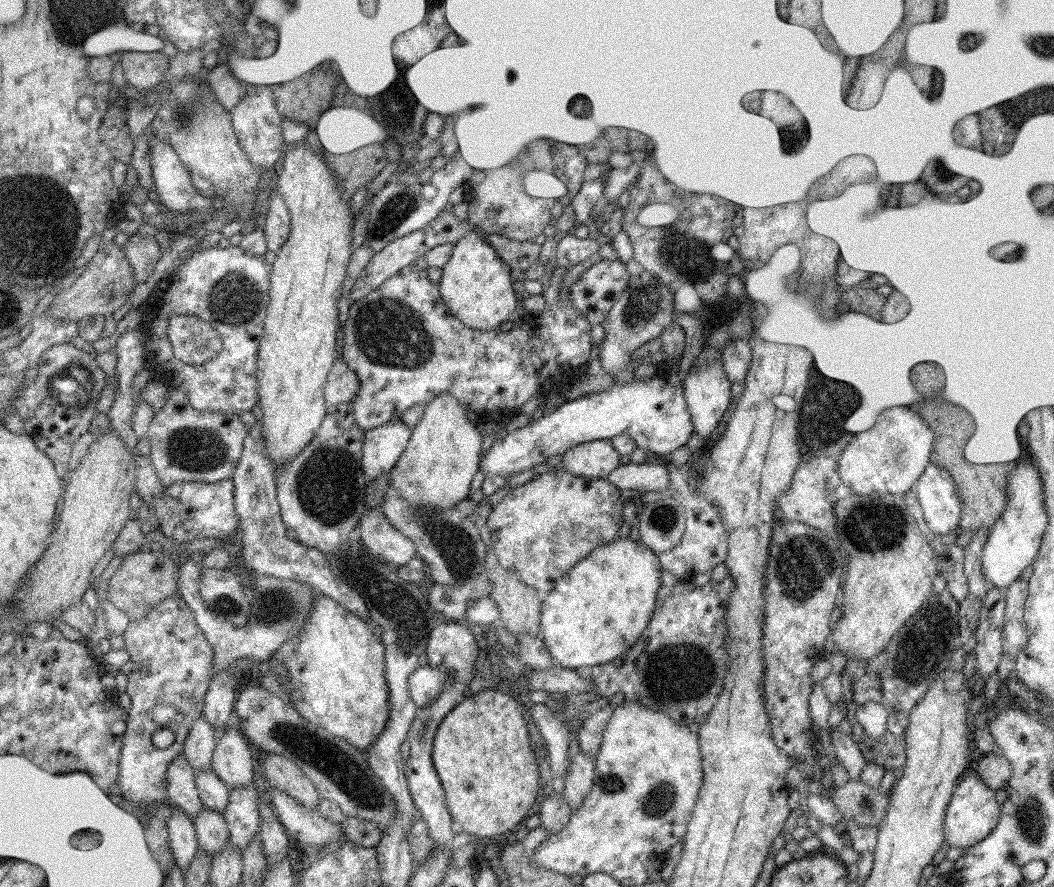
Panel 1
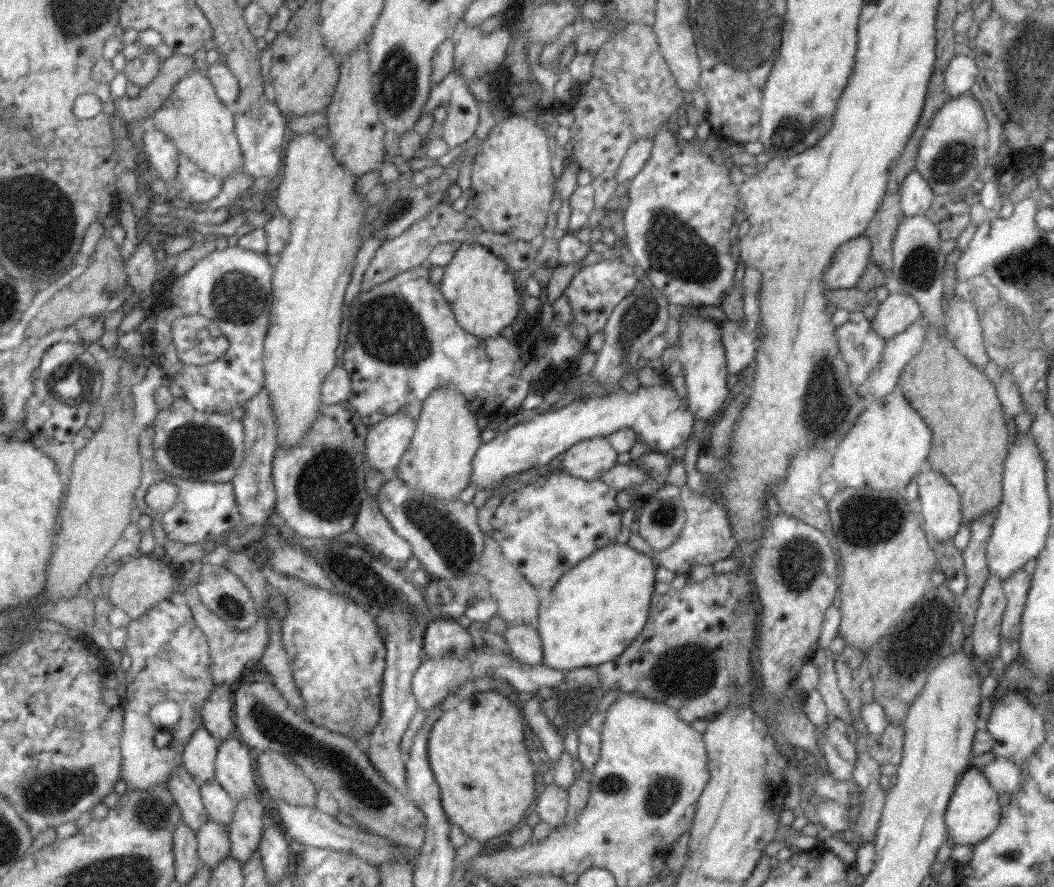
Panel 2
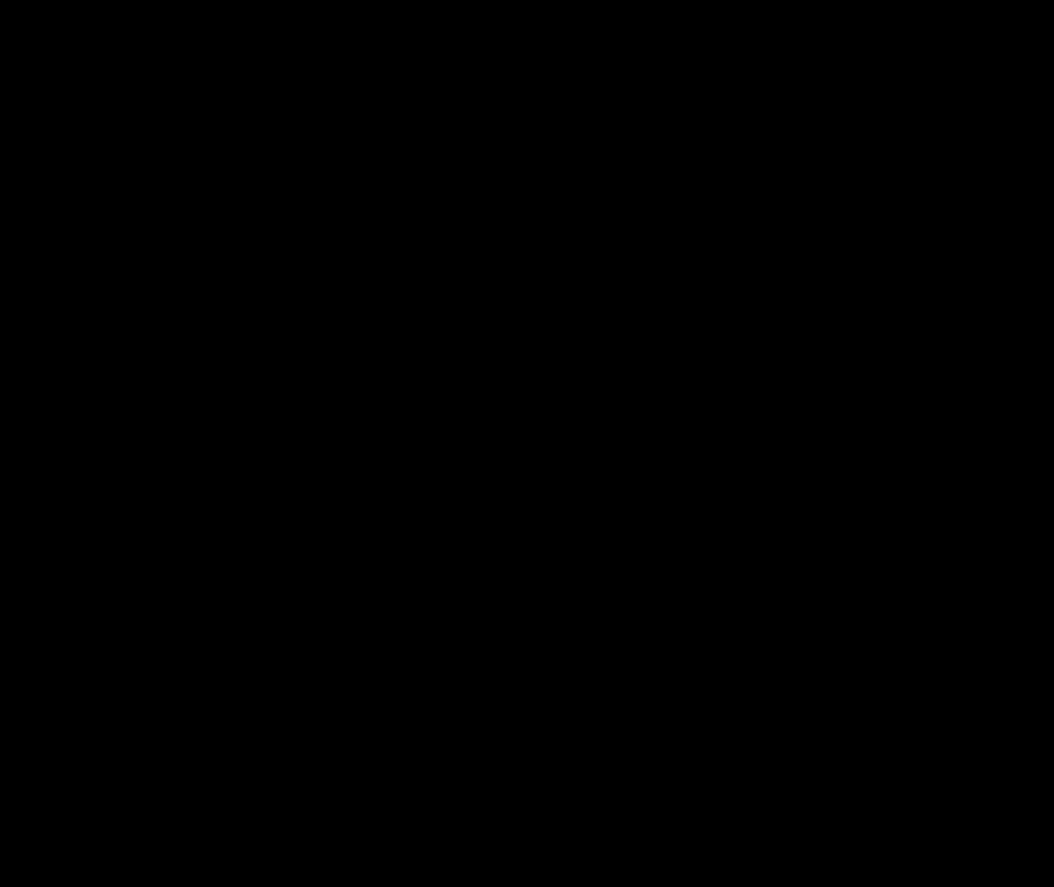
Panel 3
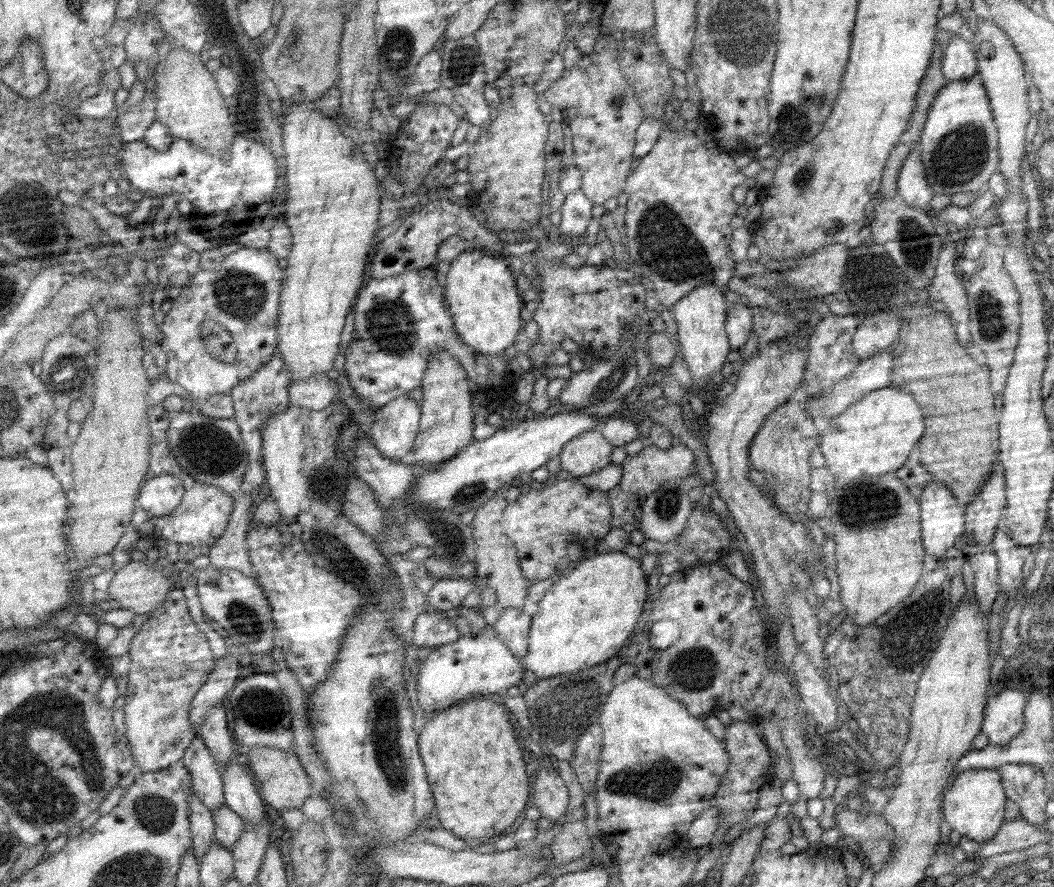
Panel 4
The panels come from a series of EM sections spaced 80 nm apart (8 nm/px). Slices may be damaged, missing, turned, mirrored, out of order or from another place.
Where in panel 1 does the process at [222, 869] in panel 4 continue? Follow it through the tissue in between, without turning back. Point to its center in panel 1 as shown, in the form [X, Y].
[210, 829]

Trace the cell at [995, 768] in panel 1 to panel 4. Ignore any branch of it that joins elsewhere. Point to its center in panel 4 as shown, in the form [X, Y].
[1025, 786]

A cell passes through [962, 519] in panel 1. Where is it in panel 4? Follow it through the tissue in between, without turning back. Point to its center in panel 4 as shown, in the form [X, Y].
[960, 445]

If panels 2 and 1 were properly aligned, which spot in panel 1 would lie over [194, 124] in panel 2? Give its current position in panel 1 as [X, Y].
[194, 124]

